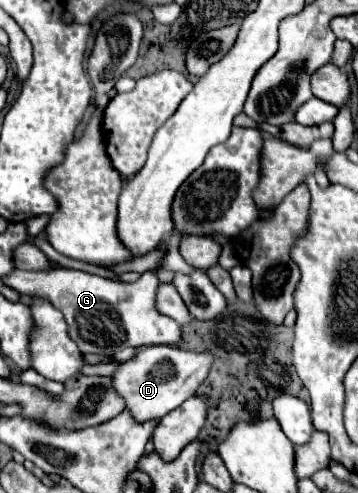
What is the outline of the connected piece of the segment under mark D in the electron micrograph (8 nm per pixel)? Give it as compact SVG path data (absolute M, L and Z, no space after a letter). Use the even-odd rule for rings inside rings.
M152 345L138 349L138 355L122 363L112 375L112 389L118 391L118 395L124 399L126 411L134 417L134 421L158 421L166 413L180 407L186 399L190 399L200 383L206 379L212 365L210 353L194 353L194 351L182 351L178 347L168 345Z

